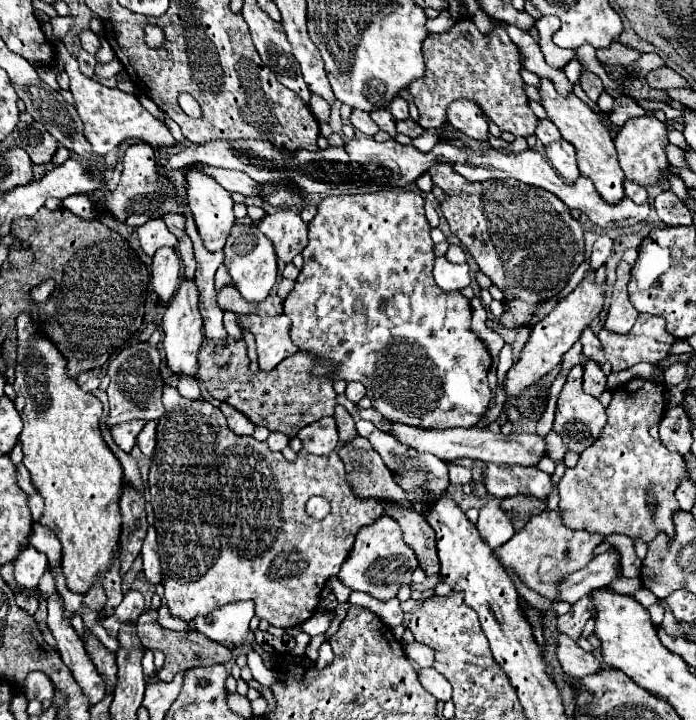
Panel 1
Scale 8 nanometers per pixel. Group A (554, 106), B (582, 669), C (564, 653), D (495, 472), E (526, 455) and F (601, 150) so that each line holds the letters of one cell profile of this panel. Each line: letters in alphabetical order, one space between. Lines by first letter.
A F
B C
D
E

